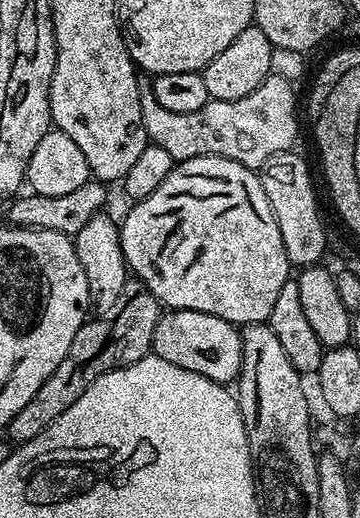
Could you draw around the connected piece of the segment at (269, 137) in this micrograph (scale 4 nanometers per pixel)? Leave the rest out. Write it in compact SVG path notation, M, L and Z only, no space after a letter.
M270 74L267 80L249 97L241 97L237 101L221 101L220 99L208 98L197 113L173 113L170 109L165 109L153 97L150 82L143 81L139 85L139 100L141 101L141 117L145 125L145 133L148 140L154 146L165 149L169 157L176 161L192 159L193 157L225 157L237 161L241 165L252 169L258 169L273 157L273 153L292 150L296 146L295 138L299 135L299 115L295 112L295 88L296 84L285 77Z

